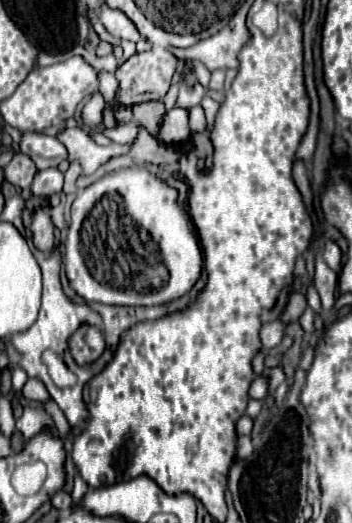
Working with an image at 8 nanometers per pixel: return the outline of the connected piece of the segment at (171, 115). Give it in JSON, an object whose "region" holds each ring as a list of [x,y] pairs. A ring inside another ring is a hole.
{"region":[[[173,107],[169,113],[165,113],[163,127],[161,127],[161,133],[159,133],[161,141],[187,147],[189,135],[191,135],[191,129],[187,125],[187,109]]]}

